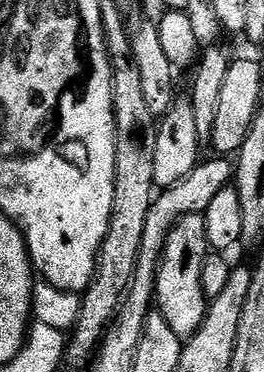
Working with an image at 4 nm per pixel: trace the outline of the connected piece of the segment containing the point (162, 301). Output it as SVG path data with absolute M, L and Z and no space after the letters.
M194 211L179 218L173 224L173 230L165 240L165 250L161 256L161 265L157 269L157 292L155 305L161 317L167 319L171 331L182 339L188 339L199 331L205 318L207 298L204 293L201 276L204 259L211 252L205 230L205 219L200 212Z

